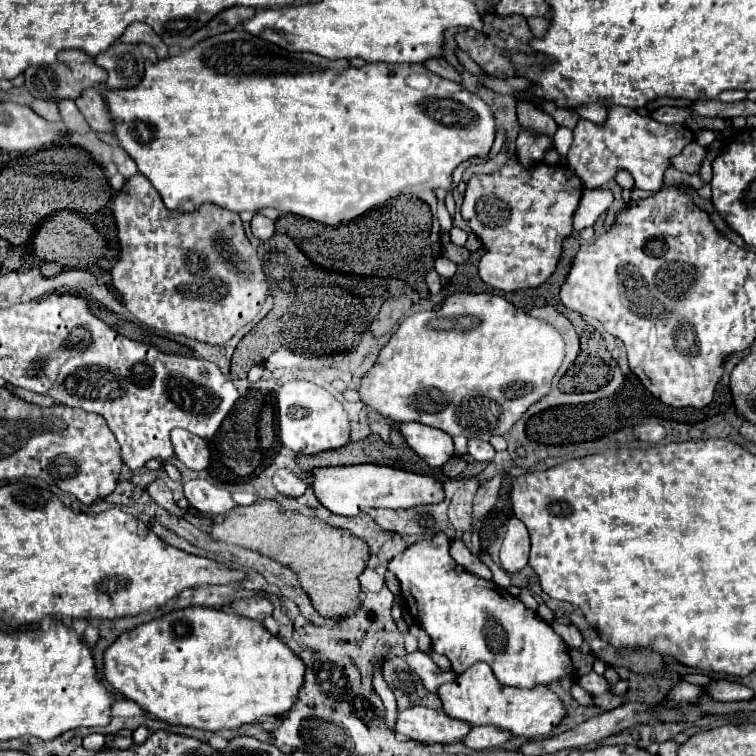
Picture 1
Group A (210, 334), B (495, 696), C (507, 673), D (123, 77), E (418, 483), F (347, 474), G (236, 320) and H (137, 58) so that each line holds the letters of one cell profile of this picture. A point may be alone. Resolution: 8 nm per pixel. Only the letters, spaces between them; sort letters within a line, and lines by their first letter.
A G
B
C
D H
E F

